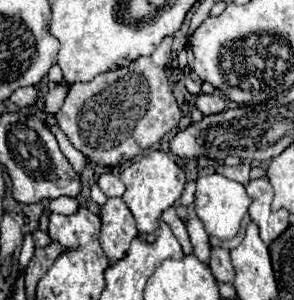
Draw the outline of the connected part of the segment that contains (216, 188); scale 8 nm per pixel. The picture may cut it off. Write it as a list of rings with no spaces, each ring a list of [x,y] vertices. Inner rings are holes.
[[[211,172],[211,174],[201,174],[197,178],[197,192],[195,192],[195,210],[205,224],[205,230],[209,236],[215,236],[219,240],[233,238],[239,232],[241,220],[247,214],[247,208],[251,204],[251,198],[247,196],[243,184],[225,178],[223,174]]]

